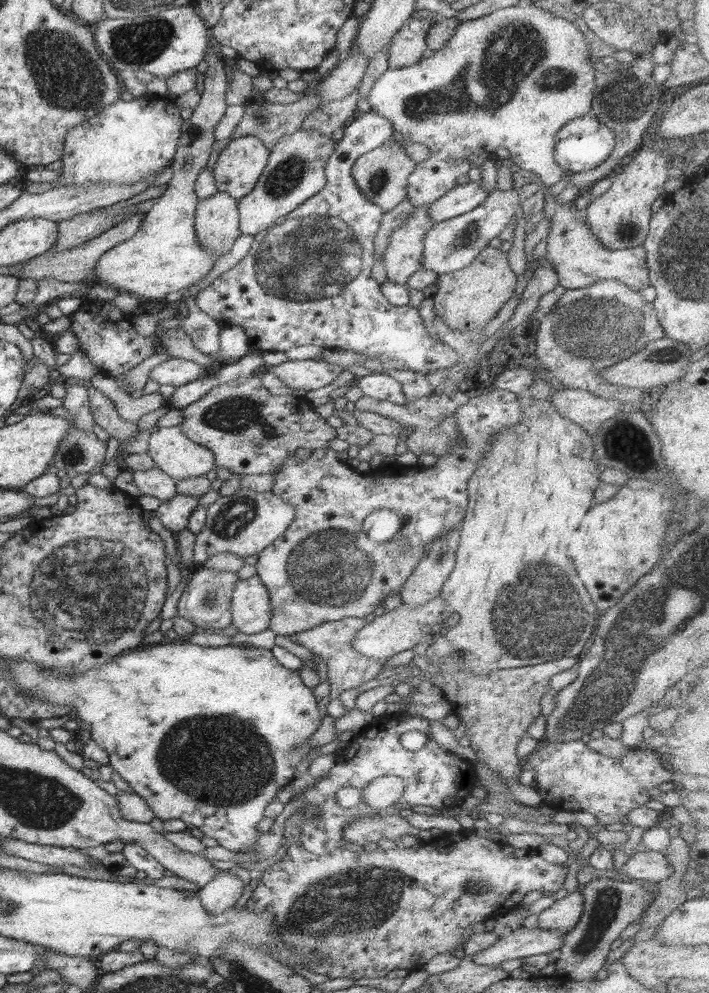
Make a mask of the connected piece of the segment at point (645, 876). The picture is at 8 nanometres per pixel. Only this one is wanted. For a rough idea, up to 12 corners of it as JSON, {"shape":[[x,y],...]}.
{"shape":[[634,851],[620,872],[635,883],[673,873],[662,852]]}

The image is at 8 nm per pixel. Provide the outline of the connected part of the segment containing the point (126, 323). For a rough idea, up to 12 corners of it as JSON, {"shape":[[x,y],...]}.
{"shape":[[84,299],[71,329],[101,374],[159,352],[112,301]]}

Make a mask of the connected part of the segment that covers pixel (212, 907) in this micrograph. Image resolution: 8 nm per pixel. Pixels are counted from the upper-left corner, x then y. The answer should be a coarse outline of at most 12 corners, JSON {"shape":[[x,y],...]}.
{"shape":[[224,870],[200,889],[202,906],[216,916],[235,906],[243,883]]}

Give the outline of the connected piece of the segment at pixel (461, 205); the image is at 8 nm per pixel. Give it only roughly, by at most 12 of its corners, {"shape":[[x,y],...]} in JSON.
{"shape":[[481,181],[457,184],[427,211],[436,223],[480,206]]}

